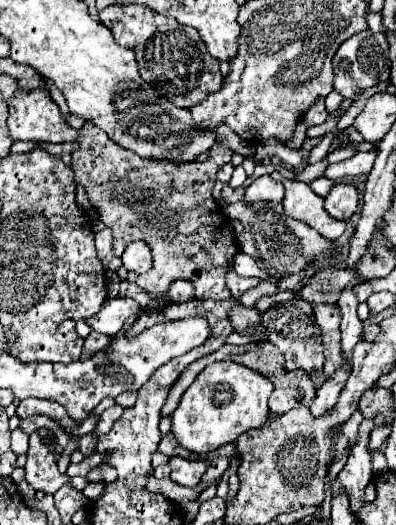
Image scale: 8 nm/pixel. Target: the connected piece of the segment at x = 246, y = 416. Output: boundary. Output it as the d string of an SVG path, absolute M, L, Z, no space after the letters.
M232 361L212 363L200 371L182 395L178 409L172 413L172 435L188 451L200 455L212 453L226 443L234 443L244 431L262 427L268 421L270 393L272 385L260 373Z

